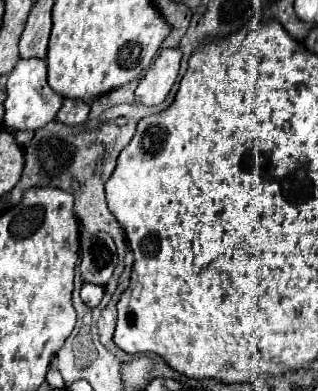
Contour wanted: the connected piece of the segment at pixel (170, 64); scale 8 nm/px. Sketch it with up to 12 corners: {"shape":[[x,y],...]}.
{"shape":[[163,49],[135,97],[159,105],[171,91],[181,49]]}

